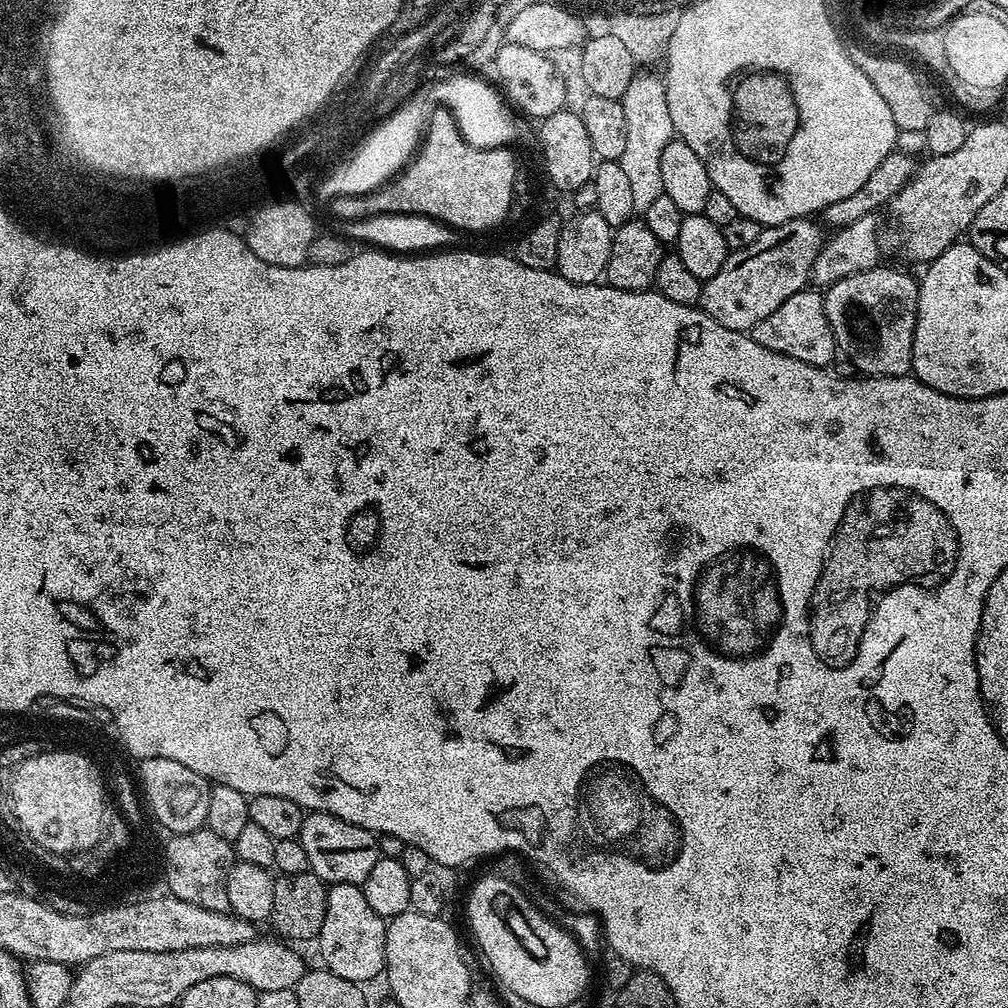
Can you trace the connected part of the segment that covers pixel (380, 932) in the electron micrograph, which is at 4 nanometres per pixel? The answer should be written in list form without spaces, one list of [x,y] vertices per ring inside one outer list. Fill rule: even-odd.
[[[331,885],[326,898],[326,918],[318,937],[323,967],[338,974],[338,978],[346,978],[361,986],[367,985],[367,980],[385,971],[387,929],[385,917],[374,914],[370,902],[366,902],[361,885]]]

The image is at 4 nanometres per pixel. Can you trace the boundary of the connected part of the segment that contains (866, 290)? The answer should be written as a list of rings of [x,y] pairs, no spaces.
[[[873,266],[866,268],[862,272],[855,272],[846,278],[842,278],[838,282],[827,285],[826,291],[823,293],[824,305],[826,306],[826,318],[830,318],[830,326],[836,335],[837,345],[841,349],[848,351],[848,356],[852,359],[852,364],[857,368],[857,373],[865,376],[906,376],[912,372],[912,347],[914,346],[914,334],[916,333],[916,311],[918,310],[918,294],[920,293],[920,285],[917,277],[914,275],[907,276],[904,272],[899,272],[896,268],[880,268],[881,266]]]

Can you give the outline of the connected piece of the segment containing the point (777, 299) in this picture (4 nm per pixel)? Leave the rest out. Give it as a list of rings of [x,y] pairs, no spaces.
[[[801,218],[773,224],[760,231],[754,246],[729,252],[726,262],[722,262],[722,270],[718,270],[714,278],[701,283],[698,307],[714,318],[714,322],[730,330],[751,333],[752,328],[758,326],[762,318],[774,314],[786,298],[795,292],[805,291],[814,258],[818,258],[818,250],[826,239],[825,233],[820,233],[821,225],[816,225],[814,221],[812,218]]]

